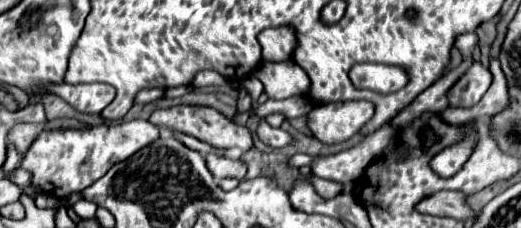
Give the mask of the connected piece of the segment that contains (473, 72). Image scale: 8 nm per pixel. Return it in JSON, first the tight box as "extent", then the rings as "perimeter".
{"extent":[448,62,492,108],"perimeter":[[[474,62],[466,74],[448,90],[450,106],[464,106],[470,108],[478,104],[478,100],[486,94],[492,84],[492,74],[480,62]]]}

